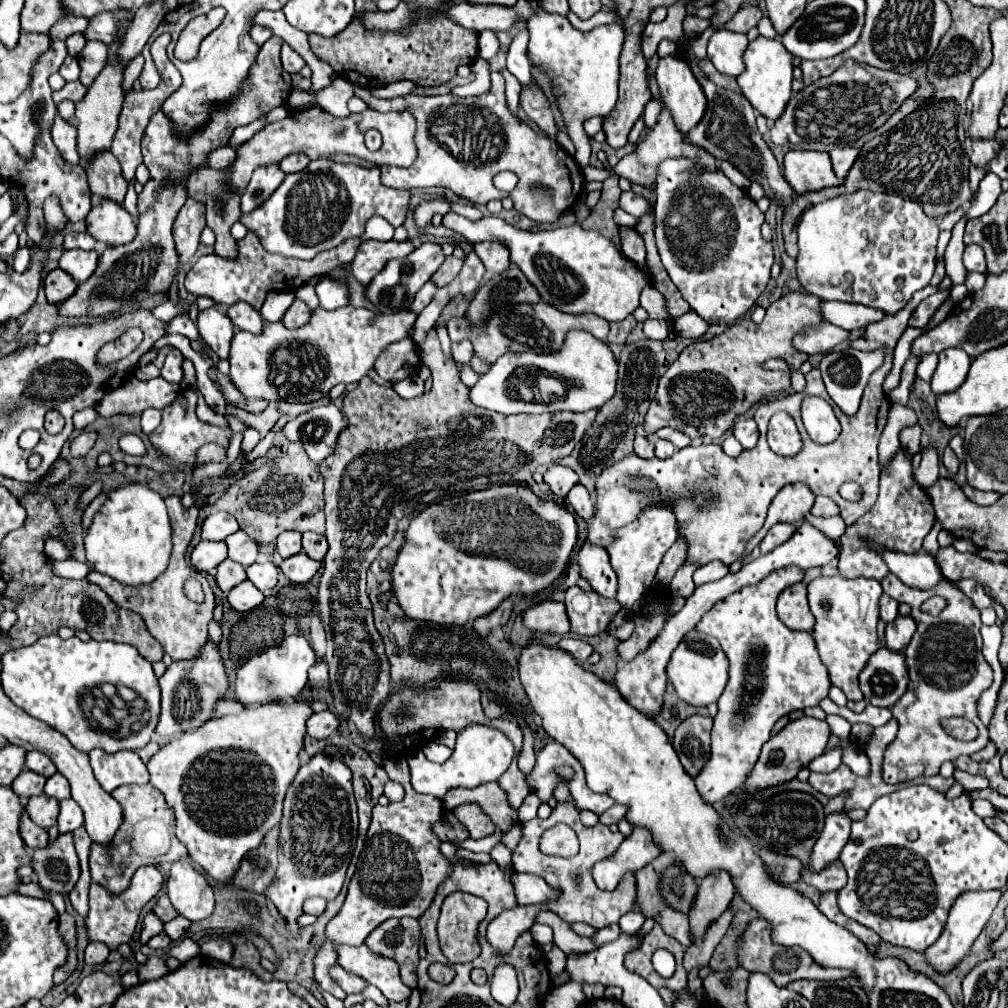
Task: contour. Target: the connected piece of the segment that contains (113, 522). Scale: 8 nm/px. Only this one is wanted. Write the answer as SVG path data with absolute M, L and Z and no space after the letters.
M128 483L114 489L84 537L86 559L92 569L116 579L122 585L152 583L168 565L172 551L170 519L160 493L140 483Z

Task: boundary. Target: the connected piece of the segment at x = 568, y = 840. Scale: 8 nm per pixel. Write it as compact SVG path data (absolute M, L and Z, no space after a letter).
M556 825L542 835L540 849L548 855L570 857L570 855L576 855L578 837L576 837L576 833L572 833L572 829L568 825Z

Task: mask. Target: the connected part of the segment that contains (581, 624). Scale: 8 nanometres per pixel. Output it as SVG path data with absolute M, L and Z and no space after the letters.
M578 585L566 591L564 603L576 635L600 635L622 609L616 599L600 597L596 591L584 591Z

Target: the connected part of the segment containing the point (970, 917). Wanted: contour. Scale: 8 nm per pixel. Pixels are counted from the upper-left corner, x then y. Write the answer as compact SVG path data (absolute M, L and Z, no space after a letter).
M992 889L992 891L968 891L968 893L962 893L952 909L950 909L950 917L948 917L948 923L946 923L946 929L944 933L940 935L940 941L936 941L932 947L926 949L926 957L928 961L932 963L932 967L940 973L948 973L952 967L956 967L964 955L968 953L972 941L980 935L980 931L984 929L986 921L990 919L994 907L998 905L1002 897L1002 891L1000 889Z

